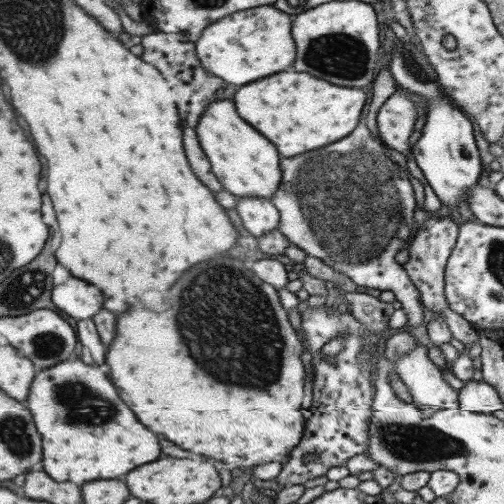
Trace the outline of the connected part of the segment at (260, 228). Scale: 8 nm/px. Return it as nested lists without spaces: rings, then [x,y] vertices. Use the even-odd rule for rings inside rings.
[[[236,197],[236,213],[240,215],[244,228],[257,239],[278,229],[280,224],[280,211],[268,198]]]

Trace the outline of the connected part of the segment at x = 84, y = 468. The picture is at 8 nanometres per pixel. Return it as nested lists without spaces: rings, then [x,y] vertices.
[[[77,357],[34,376],[24,403],[42,434],[44,472],[56,482],[74,482],[82,488],[82,482],[120,478],[130,470],[160,458],[158,436],[138,422],[108,376],[110,368],[106,363],[91,366]]]

